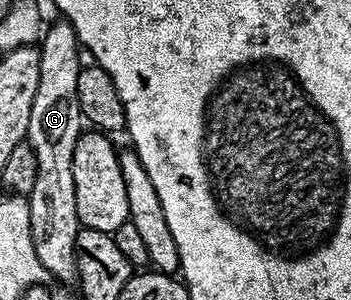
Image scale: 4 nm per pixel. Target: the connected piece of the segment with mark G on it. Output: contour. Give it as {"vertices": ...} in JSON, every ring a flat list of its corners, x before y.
{"vertices":[[57,20,48,30,49,27,39,38,39,88,35,92,35,104,31,104,31,124,27,135,29,147,35,152,37,161,37,175,27,201,37,259,54,279,73,284,77,280,75,240,79,229,73,157,75,144,83,133,79,108,79,72,83,59,77,33,69,22]]}

